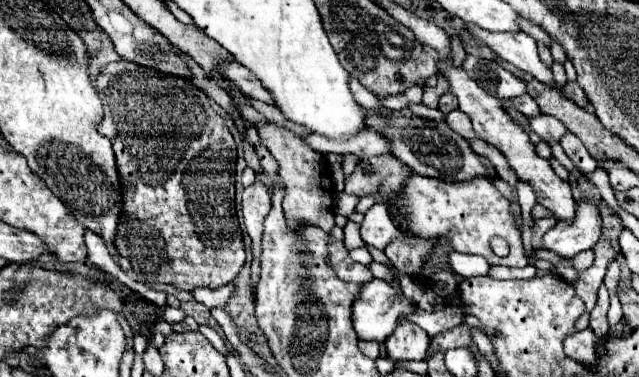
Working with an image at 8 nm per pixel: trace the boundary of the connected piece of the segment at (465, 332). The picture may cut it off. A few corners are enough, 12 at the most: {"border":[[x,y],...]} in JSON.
{"border":[[460,324],[454,330],[436,334],[426,360],[436,352],[460,348],[472,342],[470,328]]}

